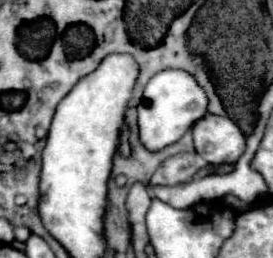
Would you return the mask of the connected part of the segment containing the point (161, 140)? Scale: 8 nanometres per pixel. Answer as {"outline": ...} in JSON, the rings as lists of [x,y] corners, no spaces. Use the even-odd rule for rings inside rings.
{"outline":[[[166,69],[150,79],[144,89],[144,97],[138,105],[138,129],[140,129],[140,143],[148,151],[160,151],[172,143],[176,143],[190,125],[206,115],[206,93],[198,87],[196,79],[186,71]]]}

